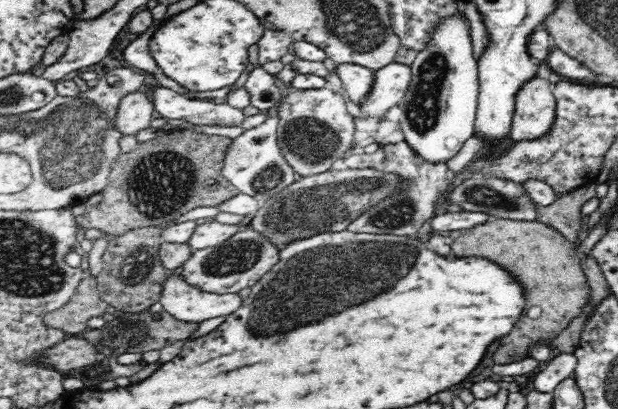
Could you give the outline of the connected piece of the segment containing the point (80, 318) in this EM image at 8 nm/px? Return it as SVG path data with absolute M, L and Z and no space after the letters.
M86 276L66 305L45 315L44 324L46 327L63 331L69 337L76 336L88 329L88 319L104 313L105 306L99 298L96 279Z

